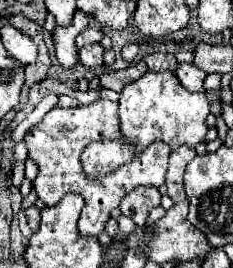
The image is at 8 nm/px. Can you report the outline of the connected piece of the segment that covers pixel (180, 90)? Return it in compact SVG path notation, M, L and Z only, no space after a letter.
M169 70L165 72L147 72L139 80L125 86L119 98L119 122L121 122L121 138L117 140L99 140L91 142L81 154L83 172L89 178L103 178L111 174L115 168L131 162L135 156L143 154L153 140L165 142L171 150L181 146L195 148L203 142L207 134L207 114L209 100L205 92L189 92L177 82L177 76Z

